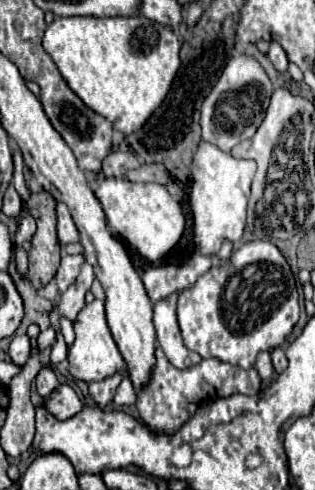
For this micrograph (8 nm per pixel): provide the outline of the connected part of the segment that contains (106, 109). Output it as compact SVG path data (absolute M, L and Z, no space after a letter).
M71 16L55 18L43 36L43 48L57 64L67 86L99 116L107 118L117 132L137 132L155 108L167 96L171 82L181 66L179 40L169 26L161 26L145 16L129 18L93 18L93 16Z

